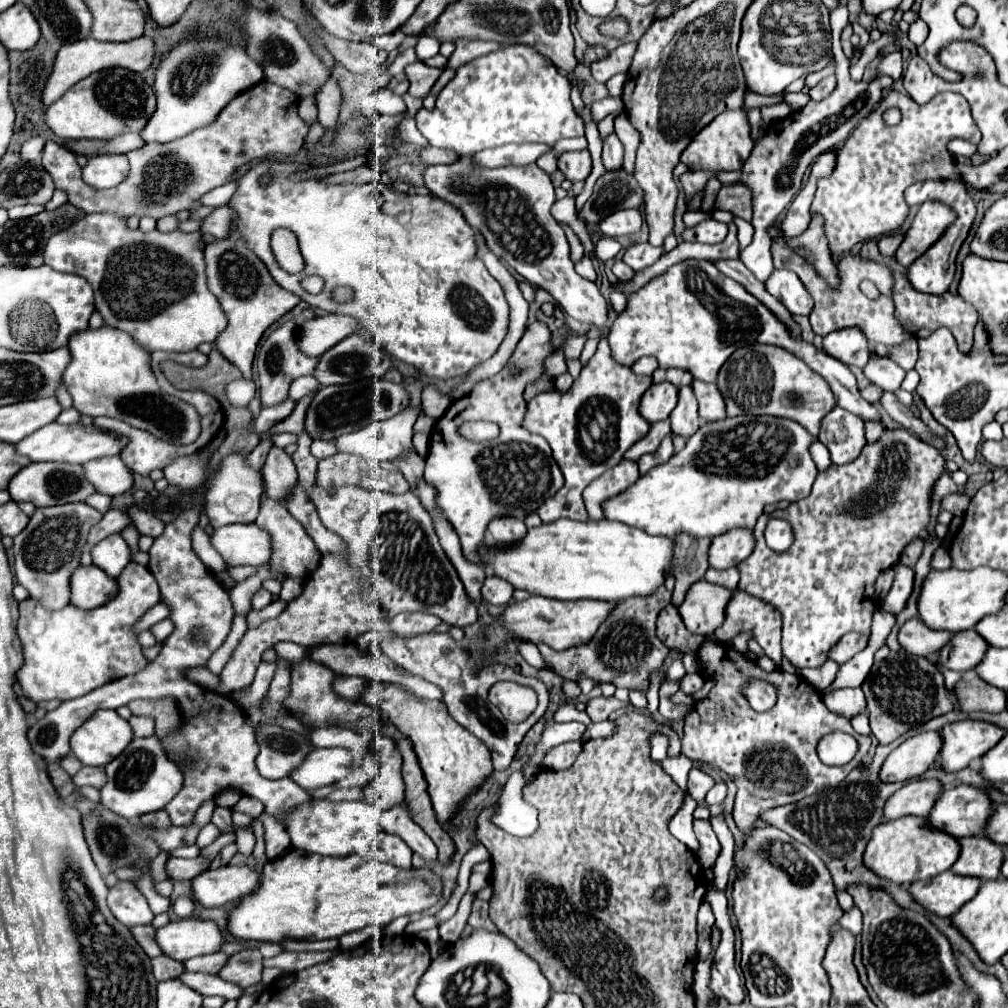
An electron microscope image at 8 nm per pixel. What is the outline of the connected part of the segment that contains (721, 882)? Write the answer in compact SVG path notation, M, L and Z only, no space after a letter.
M724 813L720 815L714 815L710 817L710 823L720 839L720 845L722 845L722 851L714 863L714 879L710 883L710 887L714 889L720 889L720 891L726 891L728 887L728 879L730 879L730 871L732 871L732 865L734 865L734 837L726 825L726 819L724 819Z

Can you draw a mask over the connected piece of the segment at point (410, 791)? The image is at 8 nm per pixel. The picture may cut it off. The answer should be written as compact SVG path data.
M388 725L384 729L386 737L394 737L398 743L398 749L404 755L404 767L402 767L402 775L404 775L404 783L406 783L406 803L410 807L412 819L430 835L430 839L436 843L438 847L438 859L440 863L450 861L450 855L454 853L454 843L452 839L442 831L442 827L436 821L434 809L432 809L432 801L430 795L426 791L426 781L422 775L422 769L418 765L416 753L412 751L410 741L394 727Z

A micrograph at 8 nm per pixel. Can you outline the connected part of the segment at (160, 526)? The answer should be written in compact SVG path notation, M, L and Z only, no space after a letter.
M136 505L128 507L128 509L126 509L126 513L128 513L128 515L130 515L130 519L134 521L134 525L136 525L136 529L138 529L138 533L140 533L140 535L158 537L158 535L162 535L162 531L164 531L164 527L166 527L158 517L150 515L148 511L142 511L142 509L140 509L140 507L136 507Z

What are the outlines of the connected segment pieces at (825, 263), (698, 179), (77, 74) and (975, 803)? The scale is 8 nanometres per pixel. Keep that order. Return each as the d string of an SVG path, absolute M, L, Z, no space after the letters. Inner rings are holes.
M812 215L812 223L810 223L808 231L802 233L800 237L788 237L786 241L788 241L788 245L794 251L804 255L814 265L814 269L830 285L838 283L836 265L834 265L834 259L830 255L828 239L826 239L826 233L824 233L824 219L822 219L822 215Z
M840 1L838 6L830 10L831 25L831 43L832 54L836 61L836 89L830 93L830 97L826 97L824 101L810 101L806 107L802 107L800 111L788 115L786 119L778 121L776 125L770 125L762 137L756 139L754 151L750 155L750 159L744 163L742 169L738 171L686 171L680 177L682 189L686 193L686 205L692 207L692 197L698 195L704 187L706 181L716 177L722 185L726 183L742 183L752 191L752 227L754 227L754 241L748 249L744 249L744 253L740 255L742 263L762 281L766 283L766 279L772 275L774 265L772 265L772 255L770 255L770 235L768 235L768 227L778 219L778 215L792 203L792 199L798 195L798 191L802 189L802 179L804 173L810 169L810 165L828 151L834 151L838 145L842 145L848 137L850 131L874 109L874 105L882 99L882 91L886 89L884 83L880 83L880 79L876 79L876 85L866 83L866 81L852 81L848 75L849 60L846 57L841 45L841 33L849 24L849 12L845 5Z
M144 35L138 37L138 39L132 39L132 41L124 41L124 43L102 43L102 41L96 41L96 39L88 37L88 39L82 39L82 41L64 45L58 51L54 71L52 71L52 75L50 75L50 79L48 79L46 87L44 87L44 93L42 93L42 101L48 107L56 99L60 99L60 95L64 95L80 79L84 79L90 73L96 73L100 69L124 67L124 69L142 73L142 71L146 71L152 65L152 61L154 61L154 49L156 49L154 41L150 37L144 37Z
M958 785L940 795L928 815L928 823L960 839L980 835L982 827L986 827L986 819L990 819L990 811L994 811L994 803L988 789Z

